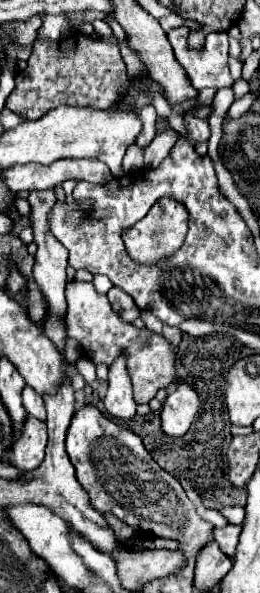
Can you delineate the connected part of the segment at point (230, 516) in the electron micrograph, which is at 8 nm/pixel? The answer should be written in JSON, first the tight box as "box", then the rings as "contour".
{"box":[202,500,244,524],"contour":[[[204,500],[202,504],[204,504],[206,508],[216,508],[216,510],[220,510],[230,524],[242,524],[242,520],[244,520],[244,508],[242,508],[242,506],[226,506],[226,504],[210,502],[210,500]]]}

